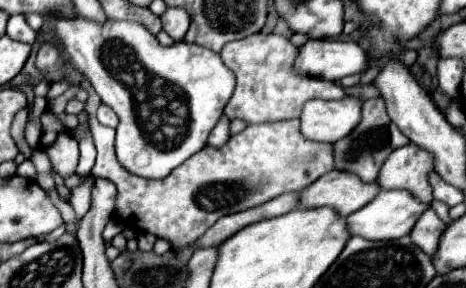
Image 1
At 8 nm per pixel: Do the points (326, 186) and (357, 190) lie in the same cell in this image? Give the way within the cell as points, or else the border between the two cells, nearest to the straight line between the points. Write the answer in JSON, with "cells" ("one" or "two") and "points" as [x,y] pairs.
{"cells":"one","points":[[342,187]]}

